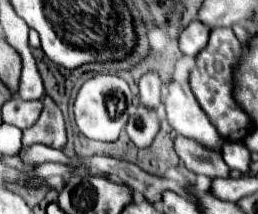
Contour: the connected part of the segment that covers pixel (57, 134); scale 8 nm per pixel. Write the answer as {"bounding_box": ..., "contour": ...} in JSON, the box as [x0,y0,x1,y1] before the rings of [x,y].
{"bounding_box":[22,97,66,151],"contour":[[[44,97],[44,109],[40,119],[34,123],[34,127],[24,131],[22,137],[22,151],[26,151],[34,143],[44,143],[54,149],[64,149],[66,145],[66,127],[64,127],[64,117],[58,105],[54,103],[52,97]]]}

